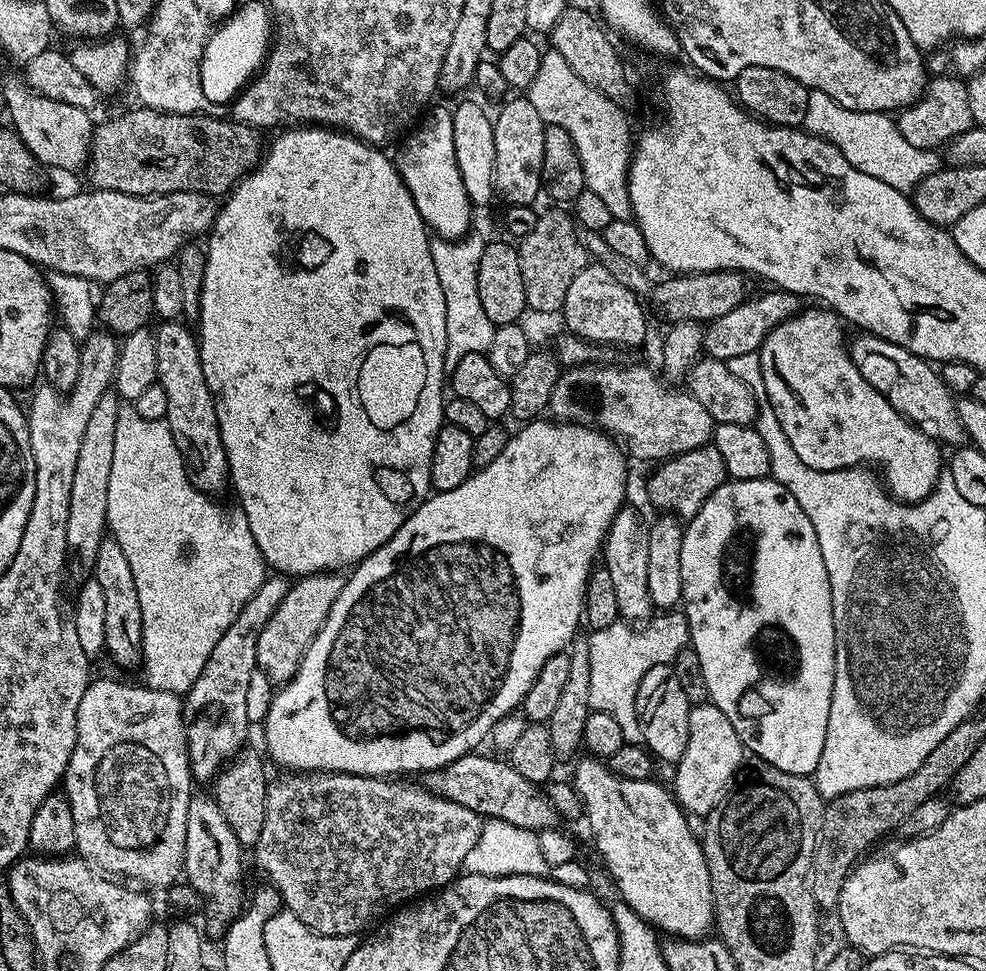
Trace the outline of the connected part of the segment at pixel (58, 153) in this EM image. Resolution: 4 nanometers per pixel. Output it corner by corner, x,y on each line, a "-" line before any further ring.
10,76
5,80
2,94
13,131
39,165
60,170
76,170
87,163
94,131
94,122
90,120
91,115
87,109
46,98
29,88
18,76

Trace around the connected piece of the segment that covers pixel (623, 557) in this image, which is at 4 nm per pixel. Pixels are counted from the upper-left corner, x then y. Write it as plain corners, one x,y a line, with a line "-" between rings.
625,506
614,518
608,531
608,537
604,539
602,566
606,570
610,570
614,590
618,593
620,620
624,622
644,622
654,612
654,605
650,598
650,586
646,586
646,561
648,551
650,551
648,530
649,525
646,520
644,524
643,518
631,506

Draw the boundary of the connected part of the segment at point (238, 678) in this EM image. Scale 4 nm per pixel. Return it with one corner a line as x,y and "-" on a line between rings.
272,574
265,578
250,602
242,606
238,618
230,622
230,630
218,638
218,646
210,650
210,658
206,658
202,674
198,674
194,686
190,686
186,694
184,718
193,781
215,781
221,768
249,743
248,687
252,684
252,675
255,677
258,672
258,638
266,622
270,622
274,610
278,610
282,598
286,598
289,587
289,581
283,575

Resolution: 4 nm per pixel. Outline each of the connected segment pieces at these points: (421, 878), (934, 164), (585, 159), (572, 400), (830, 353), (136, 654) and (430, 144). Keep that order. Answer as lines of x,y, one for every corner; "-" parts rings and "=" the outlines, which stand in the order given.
324,772
321,774
284,774
281,780
273,779
268,786
266,798
266,822
262,822
262,838
258,838
254,849
260,868
269,876
271,887
280,894
283,907
294,913
317,937
342,936
351,938
355,932
363,933
371,929
381,918
387,917
393,910
431,894
451,884
464,868
464,859
470,850
474,850
474,842
478,842
481,817
474,810
466,810
466,806
458,806
458,802
450,802
446,798
427,792
422,786
411,788
408,782
393,782
388,778
374,776
352,776
349,772
=
809,91
806,118
803,127
814,136
820,136
830,142
862,174
882,178
889,186
901,190
915,189
930,174
934,174
942,164
941,157
935,151
918,149
912,146
899,132
897,121
891,115
882,112
859,112
846,110
838,106
830,94
=
547,49
538,62
538,74
534,82
526,90
526,98
538,110
538,114
544,119
545,125
553,124
566,130
570,136
570,142
574,142
574,150
578,154
578,162
582,162
582,174
584,175
584,187
594,190
598,198
610,209
613,220
626,220
632,215
630,198
628,197
628,166
632,163
632,150
634,147
634,131
628,125
625,109
615,104
610,98
606,98
594,86
582,82
574,70
570,70
562,54
553,49
=
600,362
577,364
565,367
561,371
554,386
554,394
548,403
551,415
557,421
595,426
609,436
619,438
627,455
631,459
633,456
636,460
663,462
670,456
694,450
711,441
714,431
713,418
706,410
706,406
702,406
702,402
698,402
698,398
694,398
691,392
687,390
676,392
680,390
661,382
657,373
655,371
652,373
648,368
603,368
602,365
=
805,307
786,322
774,326
759,351
766,402
774,410
786,438
790,438
794,454
798,454
806,466
827,472
880,464
879,475
893,500
905,504
925,500
936,489
936,480
942,471
941,445
911,424
901,412
896,412
887,398
878,394
874,386
858,374
858,366
854,366
849,349
844,344
841,317
827,307
812,307
816,308
=
111,538
104,539
98,546
98,558
94,558
94,566
90,569
91,579
102,586
104,604
106,606
106,642
104,652
112,655
116,664
124,668
139,669
144,663
142,650
142,602
138,602
138,586
134,586
134,573
130,571
130,561
122,546
=
433,105
406,135
394,163
425,224
439,238
457,240
467,235
472,205
454,157
453,116
446,106

